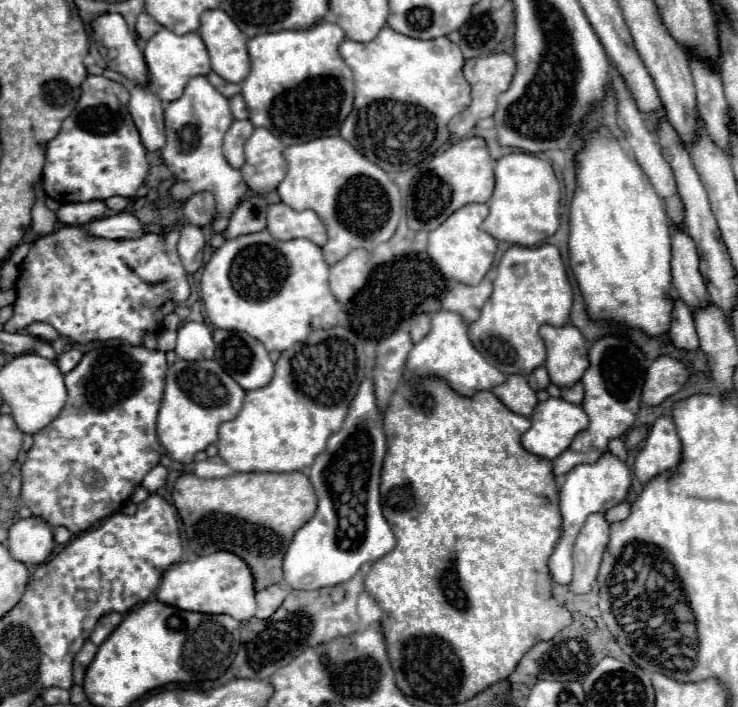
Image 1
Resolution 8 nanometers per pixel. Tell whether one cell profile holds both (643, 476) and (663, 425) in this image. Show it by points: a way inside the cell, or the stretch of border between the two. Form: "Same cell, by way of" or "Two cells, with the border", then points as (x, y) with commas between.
Same cell, by way of (643, 459), (663, 450), (656, 430)

